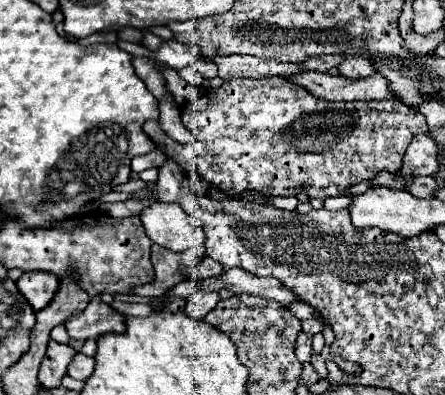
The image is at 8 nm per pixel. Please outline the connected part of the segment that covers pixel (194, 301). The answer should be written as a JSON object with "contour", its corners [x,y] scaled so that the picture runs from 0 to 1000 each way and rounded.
{"contour":[[[438,739],[425,759],[420,759],[420,780],[416,790],[429,800],[429,805],[443,805],[447,810],[447,795],[465,795],[474,790],[492,765],[492,744],[488,739]]]}

